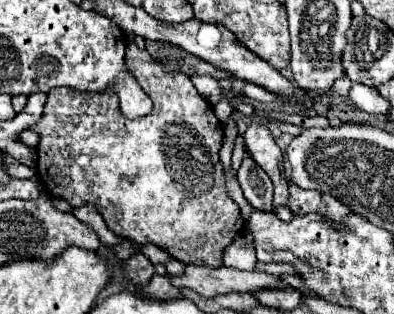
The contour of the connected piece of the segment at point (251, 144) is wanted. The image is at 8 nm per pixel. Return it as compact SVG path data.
M259 123L249 125L243 137L245 137L245 147L251 153L251 157L257 161L257 165L261 165L267 171L267 175L273 181L275 199L273 199L271 213L275 215L277 207L289 203L289 183L283 177L283 153L277 147L275 137L265 125L259 125Z

